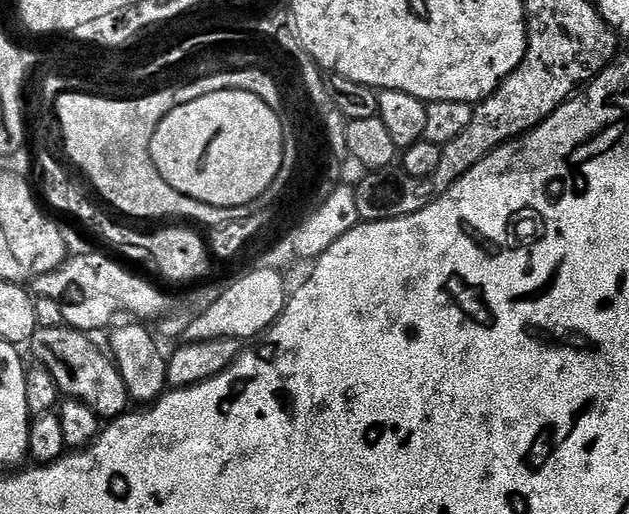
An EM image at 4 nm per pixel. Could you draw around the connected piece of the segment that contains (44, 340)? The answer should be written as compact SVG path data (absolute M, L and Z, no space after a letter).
M65 324L51 329L38 328L32 335L28 352L38 360L35 362L41 368L49 371L52 379L56 379L56 387L63 398L76 399L92 407L99 419L123 417L132 405L124 375L120 375L113 356L94 340L91 334L81 333Z

